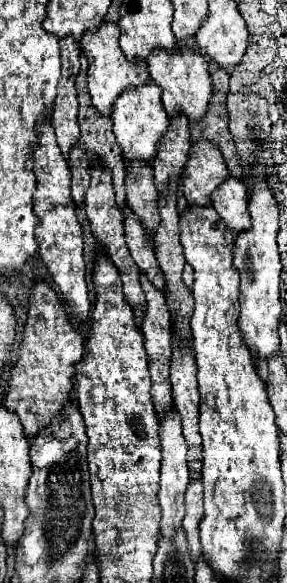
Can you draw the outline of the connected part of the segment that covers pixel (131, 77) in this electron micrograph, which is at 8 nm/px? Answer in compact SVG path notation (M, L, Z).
M103 22L101 30L95 30L95 34L87 34L87 38L83 38L83 52L89 58L87 88L93 100L93 108L103 116L111 116L113 104L121 92L149 82L147 70L135 70L135 66L131 66L131 62L123 58L123 52L119 50L119 26Z

